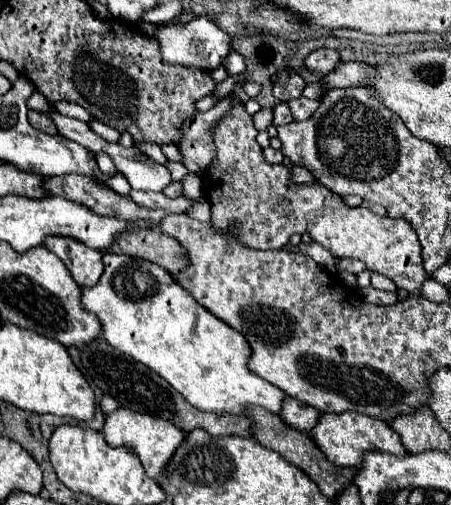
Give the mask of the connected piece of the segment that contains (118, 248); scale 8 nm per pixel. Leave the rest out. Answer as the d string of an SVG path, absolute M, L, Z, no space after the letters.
M161 228L129 230L113 244L113 252L149 260L163 266L173 276L189 266L189 256L185 256L185 248L177 242L177 238L163 234Z

